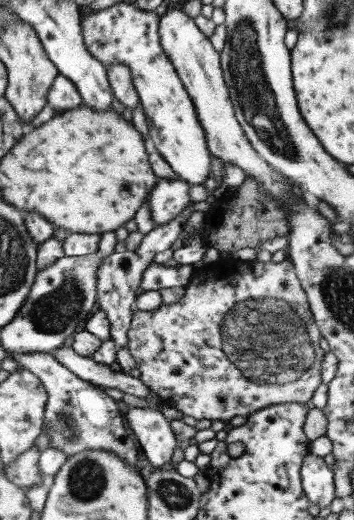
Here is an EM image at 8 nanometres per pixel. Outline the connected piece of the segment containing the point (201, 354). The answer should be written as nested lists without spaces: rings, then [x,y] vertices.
[[[234,257],[225,260],[219,259],[210,265],[208,272],[202,276],[202,281],[198,279],[197,274],[194,274],[190,284],[186,286],[186,296],[180,302],[176,302],[176,304],[163,303],[160,308],[152,310],[152,312],[138,309],[133,314],[128,336],[130,352],[135,359],[136,368],[141,373],[140,380],[152,390],[152,393],[156,393],[161,398],[162,403],[175,407],[184,415],[192,416],[196,421],[207,418],[210,421],[221,420],[228,423],[234,416],[245,415],[248,417],[265,406],[312,401],[316,390],[322,384],[323,363],[327,354],[320,348],[323,334],[316,324],[314,313],[312,313],[310,302],[308,302],[307,290],[302,286],[302,281],[290,258],[280,263],[273,260],[267,262],[243,261],[234,259]]]

